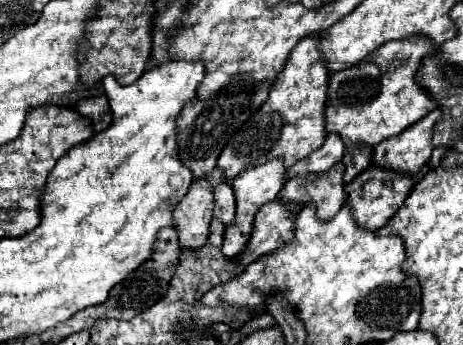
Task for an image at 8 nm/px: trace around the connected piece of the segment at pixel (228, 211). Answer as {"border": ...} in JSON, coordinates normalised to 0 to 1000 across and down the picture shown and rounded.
{"border":[[[477,528],[460,545],[460,568],[464,568],[464,603],[460,603],[460,626],[473,632],[486,655],[503,649],[503,620],[508,620],[508,568],[503,568],[503,545],[490,539],[490,528]]]}

